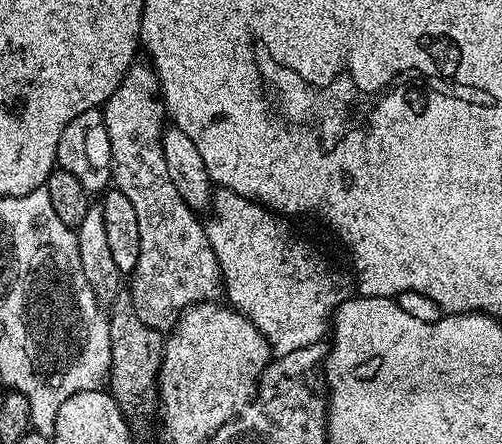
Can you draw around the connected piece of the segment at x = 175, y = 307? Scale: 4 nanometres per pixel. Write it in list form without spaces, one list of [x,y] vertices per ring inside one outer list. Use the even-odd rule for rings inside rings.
[[[144,64],[131,66],[111,99],[105,101],[103,112],[107,139],[111,141],[112,184],[131,199],[135,219],[139,219],[139,261],[127,292],[147,327],[169,331],[190,305],[213,301],[223,286],[221,268],[205,234],[205,225],[197,222],[198,214],[183,203],[167,175],[161,146],[161,135],[167,128],[161,82],[152,64]]]

